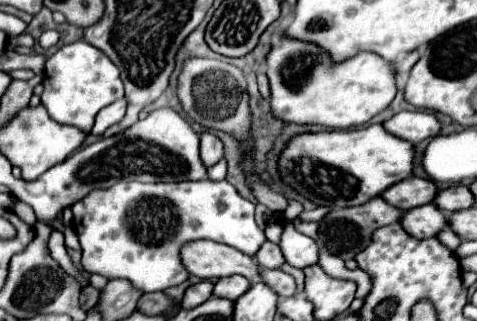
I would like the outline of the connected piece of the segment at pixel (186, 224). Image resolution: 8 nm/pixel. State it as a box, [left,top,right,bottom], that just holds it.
[73,181,265,293]

